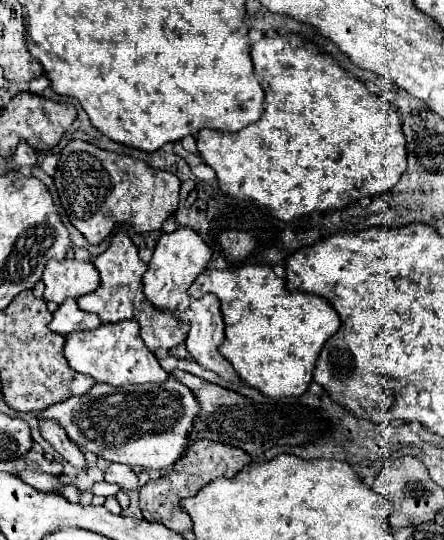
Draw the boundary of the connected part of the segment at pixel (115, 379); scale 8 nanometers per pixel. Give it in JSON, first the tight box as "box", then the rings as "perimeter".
{"box":[63,320,167,386],"perimeter":[[[123,320],[115,324],[101,324],[99,328],[85,332],[71,332],[65,336],[63,354],[75,372],[91,376],[95,382],[107,382],[113,386],[165,382],[167,372],[159,366],[153,352],[147,350],[139,336],[139,324],[135,320]]]}

